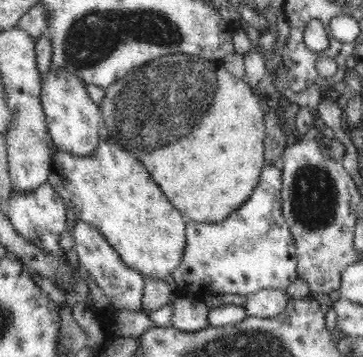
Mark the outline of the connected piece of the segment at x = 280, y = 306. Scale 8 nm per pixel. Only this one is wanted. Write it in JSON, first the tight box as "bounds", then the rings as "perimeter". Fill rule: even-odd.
{"bounds":[243,289,290,318],"perimeter":[[[265,289],[247,297],[243,307],[249,317],[277,318],[285,312],[289,302],[290,297],[285,290]]]}

